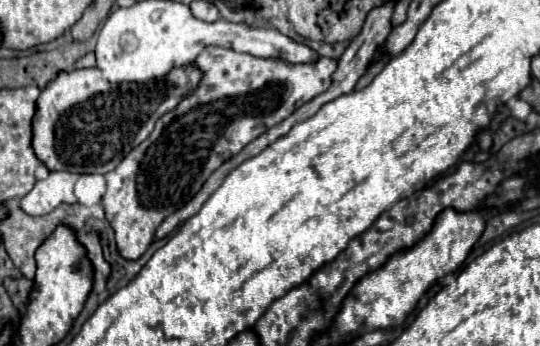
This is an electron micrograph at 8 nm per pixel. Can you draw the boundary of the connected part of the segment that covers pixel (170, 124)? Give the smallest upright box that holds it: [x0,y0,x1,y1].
[102,46,336,260]

